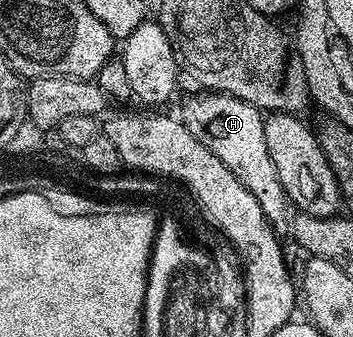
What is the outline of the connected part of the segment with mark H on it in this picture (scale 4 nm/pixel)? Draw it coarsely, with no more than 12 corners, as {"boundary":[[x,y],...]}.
{"boundary":[[223,92],[195,96],[183,124],[257,198],[276,232],[293,205],[265,116]]}

